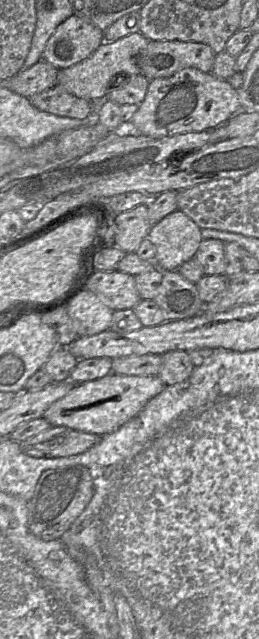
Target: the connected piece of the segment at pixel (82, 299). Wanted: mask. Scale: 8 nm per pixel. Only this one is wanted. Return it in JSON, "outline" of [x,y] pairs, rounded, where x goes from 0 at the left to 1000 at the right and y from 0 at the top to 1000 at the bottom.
{"outline":[[[347,454],[297,462],[255,482],[305,527],[355,526],[425,513],[440,485]]]}

